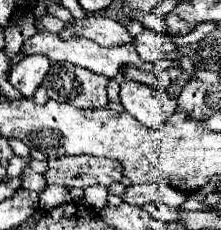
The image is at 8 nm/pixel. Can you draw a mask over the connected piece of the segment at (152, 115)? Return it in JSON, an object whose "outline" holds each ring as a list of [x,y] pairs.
{"outline":[[[131,79],[121,81],[119,97],[125,111],[145,127],[157,127],[159,123],[167,121],[177,109],[177,99]]]}

